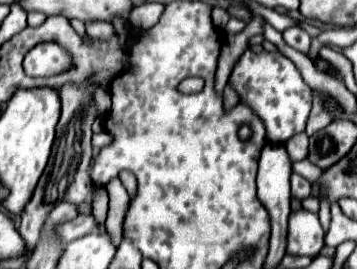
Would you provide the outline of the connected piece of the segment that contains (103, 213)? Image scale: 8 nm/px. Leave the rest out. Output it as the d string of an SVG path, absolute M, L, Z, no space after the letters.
M100 186L93 188L92 213L98 219L98 229L104 229L104 219L107 217L109 197L107 190Z

